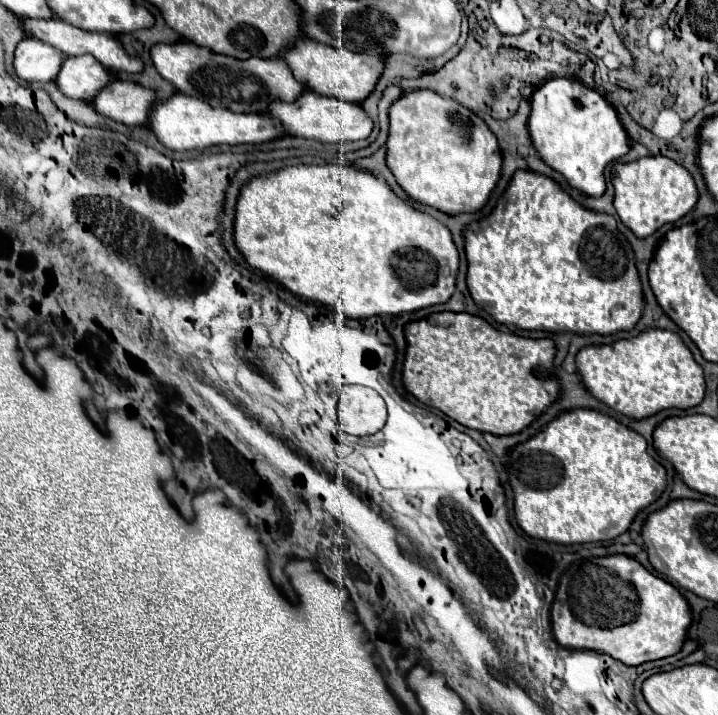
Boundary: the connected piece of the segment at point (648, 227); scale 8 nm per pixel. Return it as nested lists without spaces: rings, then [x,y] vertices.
[[[646,156],[636,162],[616,164],[612,184],[614,208],[620,220],[634,232],[636,238],[648,238],[660,226],[680,220],[698,202],[696,184],[688,170],[684,170],[684,166],[666,156]]]

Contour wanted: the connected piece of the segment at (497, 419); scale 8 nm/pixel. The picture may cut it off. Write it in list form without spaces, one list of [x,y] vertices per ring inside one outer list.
[[[436,312],[428,318],[410,322],[404,326],[406,358],[402,370],[402,384],[406,390],[430,408],[438,408],[448,418],[462,426],[492,432],[492,434],[516,434],[524,430],[536,416],[550,406],[560,392],[558,378],[552,374],[554,342],[548,338],[522,338],[516,334],[504,334],[494,330],[486,320],[472,314]]]

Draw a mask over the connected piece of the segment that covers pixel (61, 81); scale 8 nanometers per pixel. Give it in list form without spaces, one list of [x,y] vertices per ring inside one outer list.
[[[68,56],[56,76],[62,94],[86,102],[90,102],[90,98],[110,80],[110,72],[92,56]]]

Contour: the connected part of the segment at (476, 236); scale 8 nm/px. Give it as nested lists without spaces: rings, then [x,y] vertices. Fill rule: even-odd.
[[[518,170],[514,172],[508,188],[500,196],[496,208],[492,210],[490,216],[476,220],[468,224],[462,232],[464,236],[464,246],[466,246],[466,256],[468,256],[468,276],[466,284],[470,290],[470,296],[476,306],[484,308],[496,322],[500,324],[514,324],[522,330],[550,330],[550,332],[580,332],[580,334],[614,334],[620,330],[632,330],[636,322],[642,316],[642,286],[638,278],[638,270],[634,266],[634,252],[624,238],[624,234],[618,230],[616,220],[608,214],[598,214],[594,210],[582,208],[576,204],[554,180],[540,176],[532,170]]]

